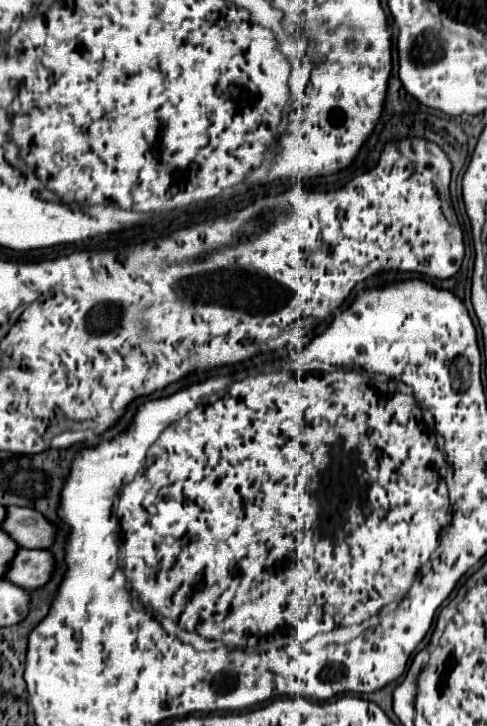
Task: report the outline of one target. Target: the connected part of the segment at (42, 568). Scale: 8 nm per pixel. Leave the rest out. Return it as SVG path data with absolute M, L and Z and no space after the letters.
M18 549L18 553L14 555L4 573L4 579L30 591L42 587L50 579L52 571L54 571L54 561L50 551Z

